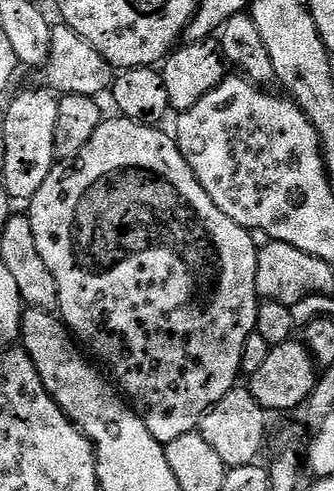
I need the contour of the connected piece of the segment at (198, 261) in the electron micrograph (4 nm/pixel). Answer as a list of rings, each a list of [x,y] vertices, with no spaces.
[[[108,116],[101,123],[101,127],[97,127],[93,139],[85,143],[85,151],[81,151],[81,155],[77,155],[70,162],[59,161],[51,168],[49,179],[41,183],[37,195],[33,195],[33,199],[26,206],[25,215],[33,227],[37,251],[41,259],[45,259],[54,281],[57,282],[58,316],[86,346],[90,356],[106,370],[110,380],[118,386],[131,408],[135,410],[135,414],[143,420],[145,427],[149,427],[149,435],[153,435],[153,439],[157,439],[166,447],[180,435],[196,432],[205,414],[214,405],[221,403],[221,399],[225,399],[230,389],[236,388],[238,381],[235,380],[241,377],[243,368],[241,355],[245,351],[245,339],[249,339],[249,335],[255,332],[261,298],[257,291],[259,250],[253,247],[248,230],[233,223],[233,219],[229,219],[229,215],[225,215],[225,211],[221,211],[221,207],[217,207],[217,203],[209,199],[205,187],[201,187],[197,175],[193,175],[193,167],[189,167],[185,155],[181,155],[174,136],[170,132],[162,133],[161,130],[162,128],[153,125],[142,125],[128,117]]]

